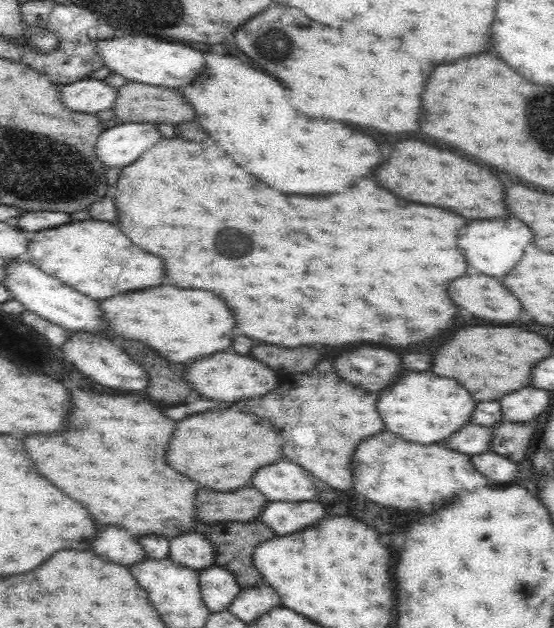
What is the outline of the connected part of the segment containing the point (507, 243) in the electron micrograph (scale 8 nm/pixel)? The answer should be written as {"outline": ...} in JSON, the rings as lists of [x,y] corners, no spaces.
{"outline":[[[485,218],[485,220],[469,220],[465,222],[463,232],[457,238],[457,244],[465,264],[473,266],[475,272],[487,276],[503,276],[521,256],[523,246],[531,240],[527,226],[523,226],[515,218]]]}

